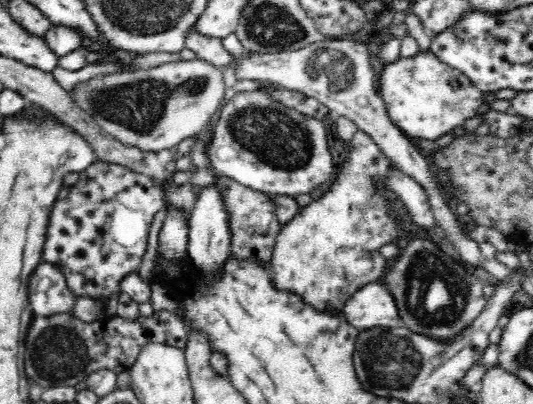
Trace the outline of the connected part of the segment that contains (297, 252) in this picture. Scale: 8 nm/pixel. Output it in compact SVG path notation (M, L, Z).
M360 129L353 135L352 140L346 141L345 153L346 155L342 163L336 168L339 172L337 172L332 183L330 182L328 190L317 199L312 200L309 204L299 206L294 217L281 225L278 235L276 235L274 251L271 255L271 260L269 261L269 274L278 289L293 291L294 293L301 295L303 300L312 305L312 307L317 307L318 310L328 310L328 312L334 312L334 314L340 314L340 309L342 309L342 305L344 305L345 301L351 295L354 295L354 293L356 293L363 285L372 283L372 281L378 281L380 277L383 277L391 262L379 251L385 245L398 242L399 236L404 233L400 224L401 222L398 220L398 214L389 214L391 211L390 202L384 194L384 191L387 190L387 177L389 176L393 165L391 159L386 157L386 154L382 153L382 150L377 146L377 143Z

